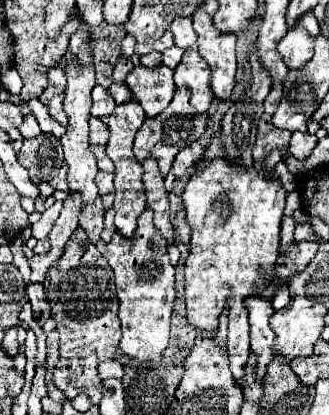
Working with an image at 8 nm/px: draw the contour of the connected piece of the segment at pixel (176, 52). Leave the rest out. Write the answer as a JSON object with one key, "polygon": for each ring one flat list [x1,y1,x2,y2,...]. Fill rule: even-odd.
{"polygon":[[179,47,165,49,165,51,163,51,163,65,167,65,167,67,175,69,175,67,179,65,179,61,181,61,183,53,185,53,185,51,183,51,183,49,179,49]]}

